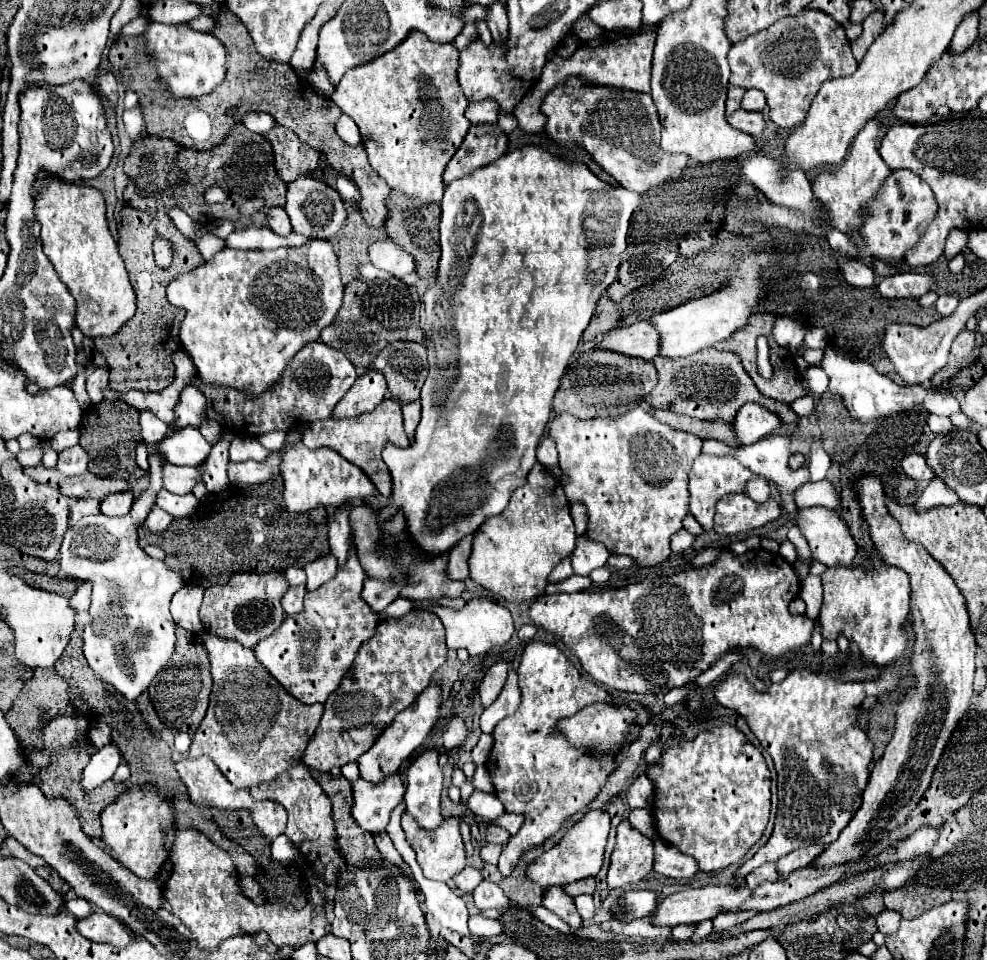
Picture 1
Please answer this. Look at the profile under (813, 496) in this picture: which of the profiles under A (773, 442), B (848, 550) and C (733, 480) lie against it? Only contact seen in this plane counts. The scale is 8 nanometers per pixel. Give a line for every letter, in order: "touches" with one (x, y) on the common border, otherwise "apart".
A: touches (794, 491)
B: touches (816, 506)
C: apart

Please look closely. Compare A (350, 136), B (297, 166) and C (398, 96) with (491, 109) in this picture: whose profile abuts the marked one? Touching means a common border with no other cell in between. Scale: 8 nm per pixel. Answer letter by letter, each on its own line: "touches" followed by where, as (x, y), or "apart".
A: apart
B: apart
C: touches (466, 115)

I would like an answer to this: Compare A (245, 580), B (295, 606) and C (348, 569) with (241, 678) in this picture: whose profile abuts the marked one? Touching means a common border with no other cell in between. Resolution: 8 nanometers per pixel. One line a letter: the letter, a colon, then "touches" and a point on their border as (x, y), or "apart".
A: touches (229, 638)
B: apart
C: touches (280, 682)

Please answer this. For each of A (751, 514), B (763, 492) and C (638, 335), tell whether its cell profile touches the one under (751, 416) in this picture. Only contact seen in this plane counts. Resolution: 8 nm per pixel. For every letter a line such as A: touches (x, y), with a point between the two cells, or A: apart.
A: apart
B: apart
C: apart

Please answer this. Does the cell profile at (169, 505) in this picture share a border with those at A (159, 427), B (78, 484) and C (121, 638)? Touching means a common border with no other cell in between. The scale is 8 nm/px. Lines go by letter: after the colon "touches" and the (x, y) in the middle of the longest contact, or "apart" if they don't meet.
A: apart
B: apart
C: touches (156, 495)

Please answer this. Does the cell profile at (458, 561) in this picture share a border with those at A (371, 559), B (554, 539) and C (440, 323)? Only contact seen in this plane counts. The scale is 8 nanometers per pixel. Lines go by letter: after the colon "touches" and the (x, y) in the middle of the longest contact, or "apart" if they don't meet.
A: touches (446, 573)
B: touches (468, 555)
C: touches (459, 540)

